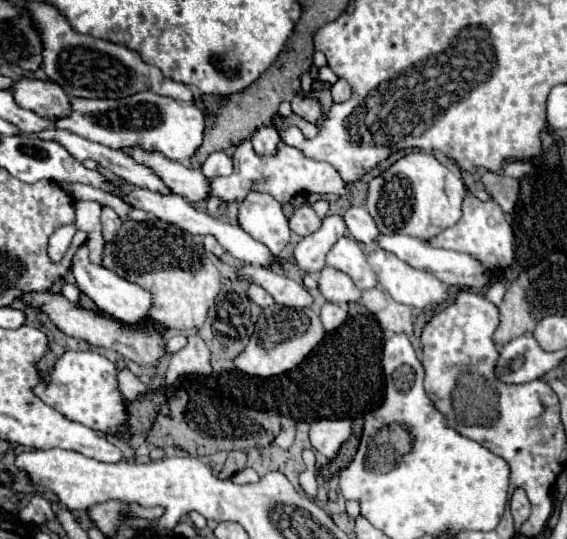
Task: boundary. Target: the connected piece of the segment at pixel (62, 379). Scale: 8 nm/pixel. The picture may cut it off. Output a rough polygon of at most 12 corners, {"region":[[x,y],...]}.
{"region":[[67,351],[33,389],[71,421],[123,439],[115,363]]}

